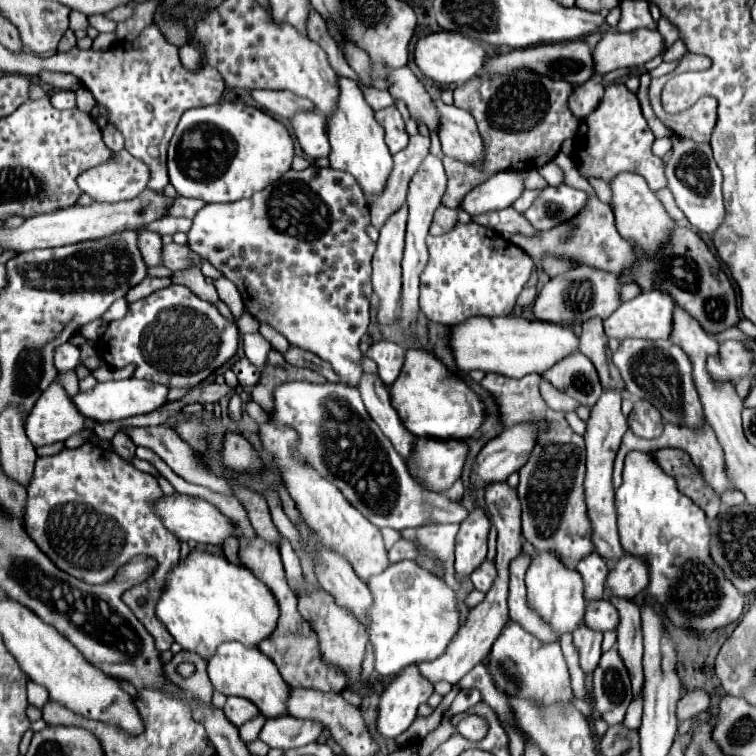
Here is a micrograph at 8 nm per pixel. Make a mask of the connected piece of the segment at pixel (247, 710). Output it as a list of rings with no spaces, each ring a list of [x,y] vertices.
[[[228,697],[226,705],[224,705],[224,715],[236,725],[240,727],[244,721],[252,719],[258,715],[256,705],[252,705],[248,699],[244,697]]]

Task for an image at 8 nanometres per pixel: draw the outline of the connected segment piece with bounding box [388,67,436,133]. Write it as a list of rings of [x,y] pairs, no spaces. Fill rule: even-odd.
[[[410,67],[388,71],[388,83],[390,95],[406,103],[412,119],[424,123],[432,133],[436,133],[436,111],[432,111],[432,99]]]

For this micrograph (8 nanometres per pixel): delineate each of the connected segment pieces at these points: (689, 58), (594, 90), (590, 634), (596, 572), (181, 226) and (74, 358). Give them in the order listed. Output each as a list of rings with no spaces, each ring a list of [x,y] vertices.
[[[686,53],[678,67],[674,69],[674,73],[684,73],[684,71],[704,71],[710,67],[710,59],[704,55],[694,55],[694,53]]]
[[[588,79],[588,83],[582,83],[580,87],[576,87],[568,99],[570,111],[572,115],[576,115],[576,119],[584,119],[588,117],[596,105],[600,103],[604,95],[604,85],[598,79]]]
[[[582,623],[574,631],[574,645],[580,651],[580,665],[598,665],[602,655],[602,633],[596,633]]]
[[[592,553],[578,563],[578,573],[584,579],[584,599],[604,597],[604,579],[608,577],[608,567],[600,555]]]
[[[166,217],[166,219],[160,219],[160,221],[154,221],[150,223],[146,229],[150,231],[158,231],[160,235],[164,233],[176,233],[176,231],[188,231],[192,227],[192,219],[178,219],[178,217]]]
[[[64,343],[56,349],[56,355],[54,355],[54,365],[58,371],[70,371],[78,365],[80,361],[80,349],[72,343]]]

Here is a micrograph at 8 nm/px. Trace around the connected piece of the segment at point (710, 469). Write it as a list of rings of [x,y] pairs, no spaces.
[[[664,423],[664,431],[658,439],[654,441],[646,441],[646,439],[640,439],[636,437],[632,431],[626,431],[624,437],[622,437],[622,445],[616,453],[616,457],[624,459],[624,455],[632,449],[640,449],[640,451],[656,451],[656,449],[666,449],[666,447],[676,447],[676,449],[682,449],[686,451],[690,457],[692,457],[692,463],[696,463],[696,467],[702,471],[704,475],[704,481],[716,491],[716,495],[722,495],[724,491],[734,491],[726,473],[724,473],[724,453],[722,453],[722,447],[720,443],[716,441],[716,435],[712,431],[712,427],[708,427],[708,423],[704,423],[704,427],[700,427],[700,431],[692,431],[688,427],[676,427],[674,423]]]

